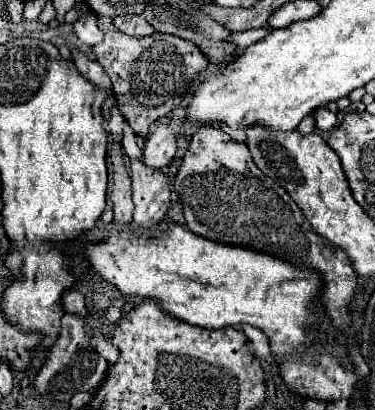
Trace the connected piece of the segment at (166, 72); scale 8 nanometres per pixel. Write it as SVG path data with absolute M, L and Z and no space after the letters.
M97 16L97 24L103 30L105 38L101 44L93 46L95 60L103 66L113 82L113 94L123 118L137 136L145 138L149 126L155 120L167 116L173 108L177 108L195 74L207 68L207 58L197 50L193 42L171 34L155 32L147 38L131 38L121 34L107 16Z

